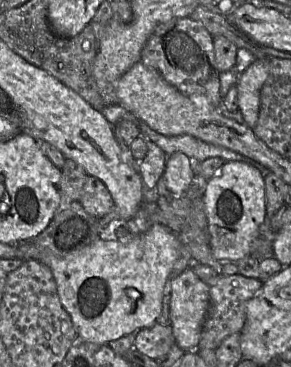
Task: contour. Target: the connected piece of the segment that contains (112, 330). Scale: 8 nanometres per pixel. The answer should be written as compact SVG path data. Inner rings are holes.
M160 223L141 234L123 239L97 238L90 245L66 257L59 257L34 240L16 244L24 260L36 260L48 266L57 284L63 308L70 315L77 336L85 341L108 345L135 330L156 323L163 306L164 290L180 255L178 236Z

